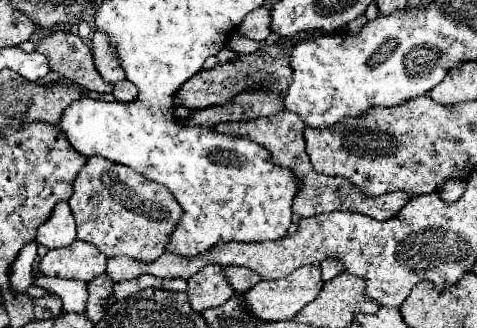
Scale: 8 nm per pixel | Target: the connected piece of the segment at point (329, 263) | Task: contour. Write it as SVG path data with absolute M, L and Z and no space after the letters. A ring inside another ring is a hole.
M332 258L324 260L324 262L320 264L320 270L322 270L322 280L324 280L324 282L328 282L328 280L332 280L334 276L340 276L340 274L342 274L340 262L336 262L336 260L332 260Z

